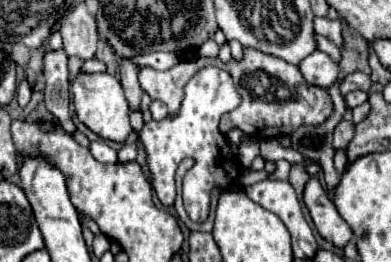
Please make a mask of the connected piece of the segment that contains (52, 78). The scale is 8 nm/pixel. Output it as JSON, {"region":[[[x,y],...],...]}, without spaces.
{"region":[[[63,50],[45,54],[45,106],[55,116],[65,132],[75,132],[75,124],[69,114],[69,70],[67,54]]]}

